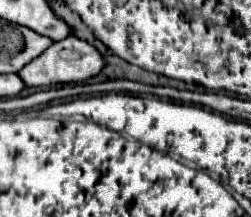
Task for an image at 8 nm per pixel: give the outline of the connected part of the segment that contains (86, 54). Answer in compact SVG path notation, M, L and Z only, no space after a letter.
M67 36L65 40L53 42L43 54L39 54L35 60L31 60L29 64L25 64L19 70L19 78L23 80L25 86L53 86L53 84L67 84L67 82L81 82L87 80L95 74L99 74L99 70L103 68L103 58L101 54L87 42L75 38L75 36Z

